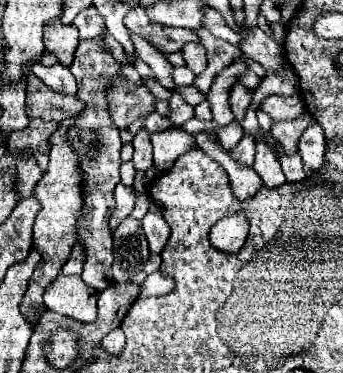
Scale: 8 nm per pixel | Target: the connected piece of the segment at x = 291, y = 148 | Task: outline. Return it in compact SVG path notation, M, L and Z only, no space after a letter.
M304 111L297 119L293 119L293 121L273 123L271 135L283 145L285 155L297 153L297 141L299 141L299 137L301 137L303 129L307 127L307 123L311 120L311 115L307 111Z

